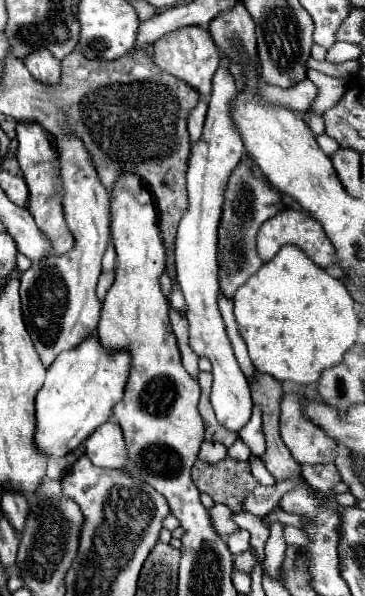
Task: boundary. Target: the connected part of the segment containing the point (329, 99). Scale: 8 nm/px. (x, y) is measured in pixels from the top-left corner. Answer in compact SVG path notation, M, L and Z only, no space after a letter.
M308 70L307 77L318 87L318 95L311 105L309 111L317 114L325 113L342 98L346 91L346 82L339 78L332 80L316 70Z

